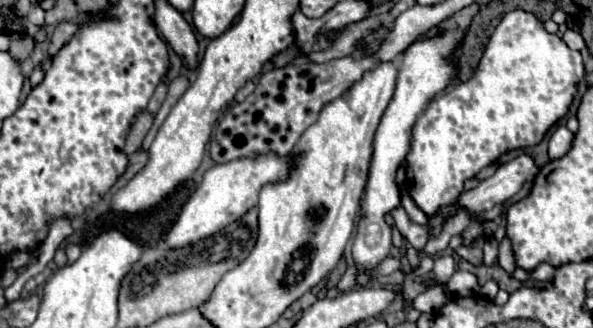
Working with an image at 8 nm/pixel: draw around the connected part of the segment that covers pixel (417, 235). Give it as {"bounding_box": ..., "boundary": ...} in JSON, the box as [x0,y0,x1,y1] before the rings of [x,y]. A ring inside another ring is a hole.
{"bounding_box":[392,205,428,251],"boundary":[[[398,205],[398,207],[392,209],[392,217],[394,217],[396,227],[400,229],[400,233],[414,245],[414,249],[416,249],[416,251],[422,251],[422,247],[424,247],[426,241],[428,241],[426,229],[422,229],[418,223],[414,223],[414,221],[408,217],[408,213],[404,211],[402,205]]]}

